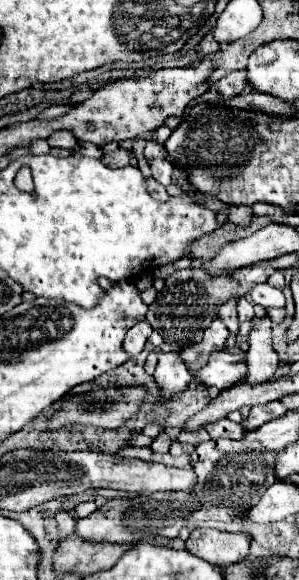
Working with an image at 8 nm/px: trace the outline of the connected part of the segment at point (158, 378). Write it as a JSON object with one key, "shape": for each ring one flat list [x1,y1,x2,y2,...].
{"shape":[[177,352,159,354,159,364,157,364,153,378,161,390,159,402,171,400,175,394,183,392,191,382,191,374,187,370,187,364,179,358]]}

